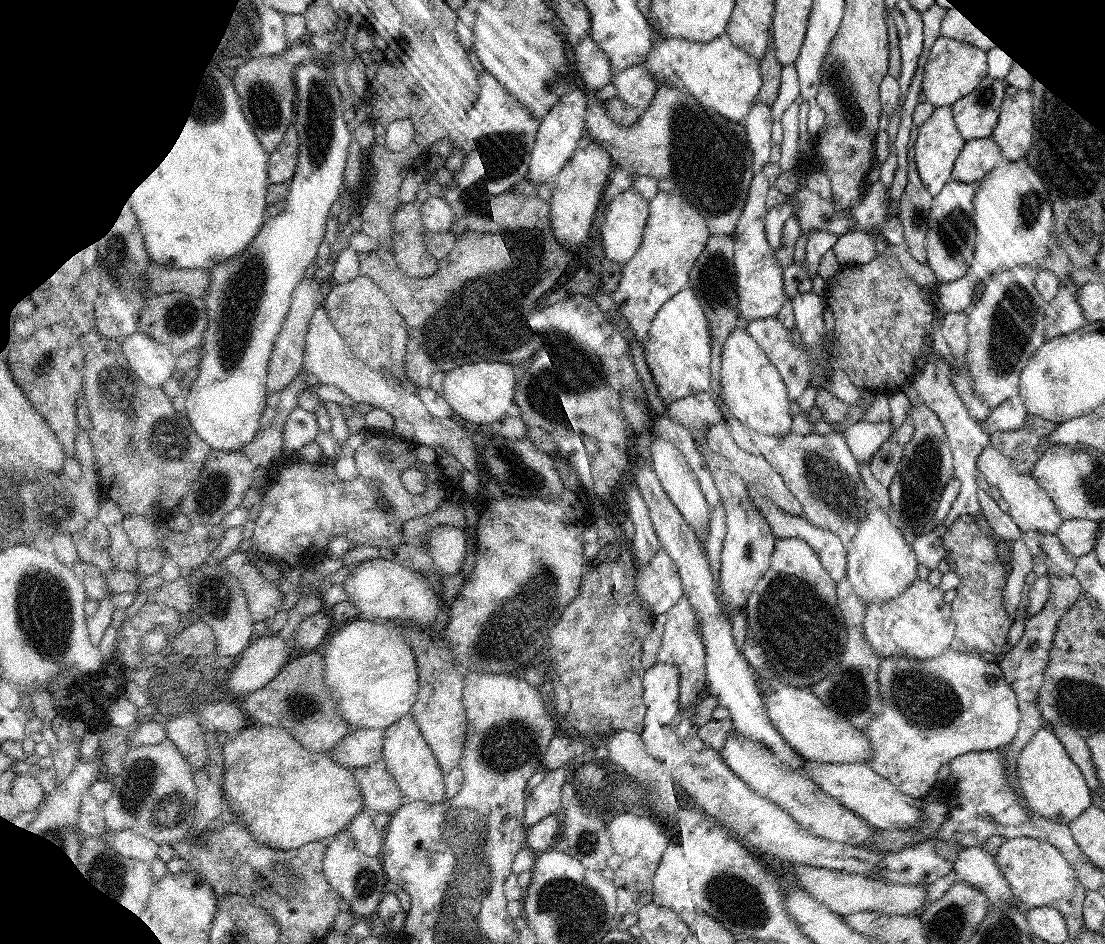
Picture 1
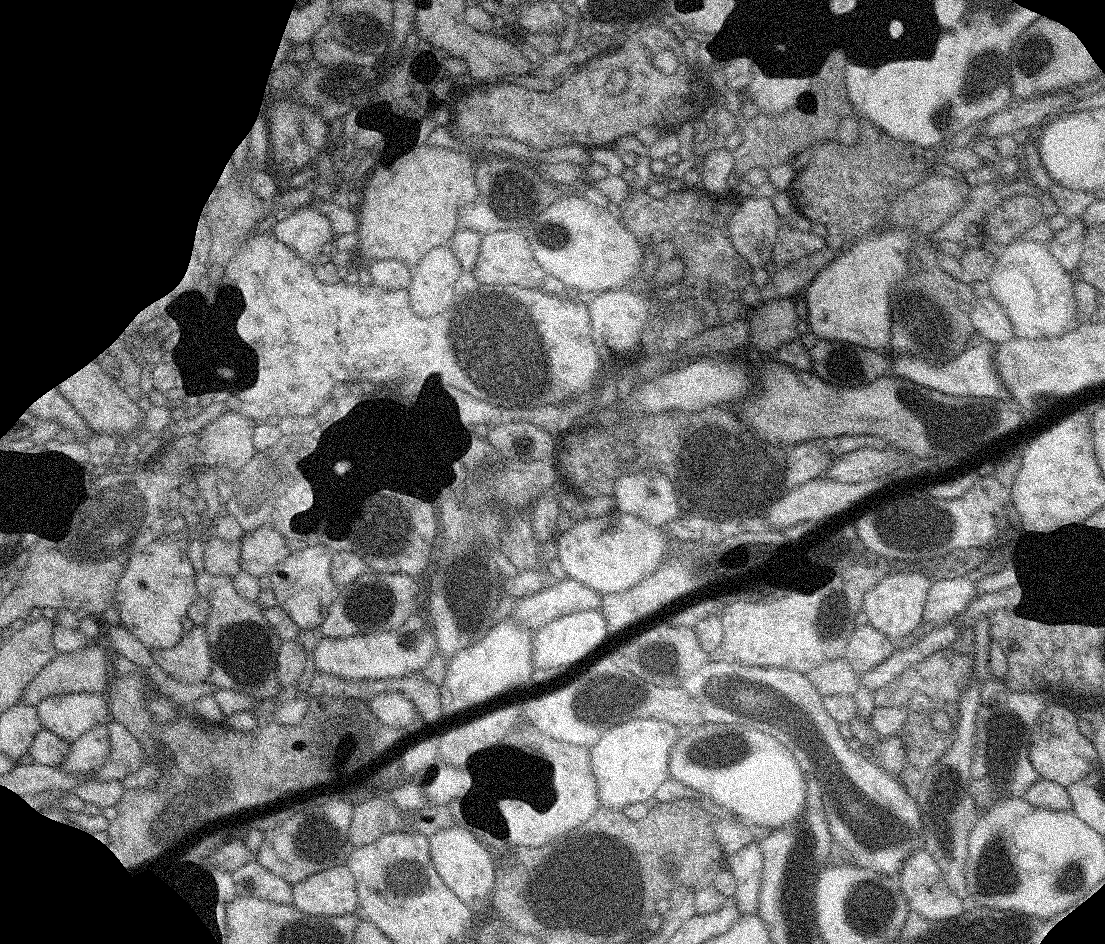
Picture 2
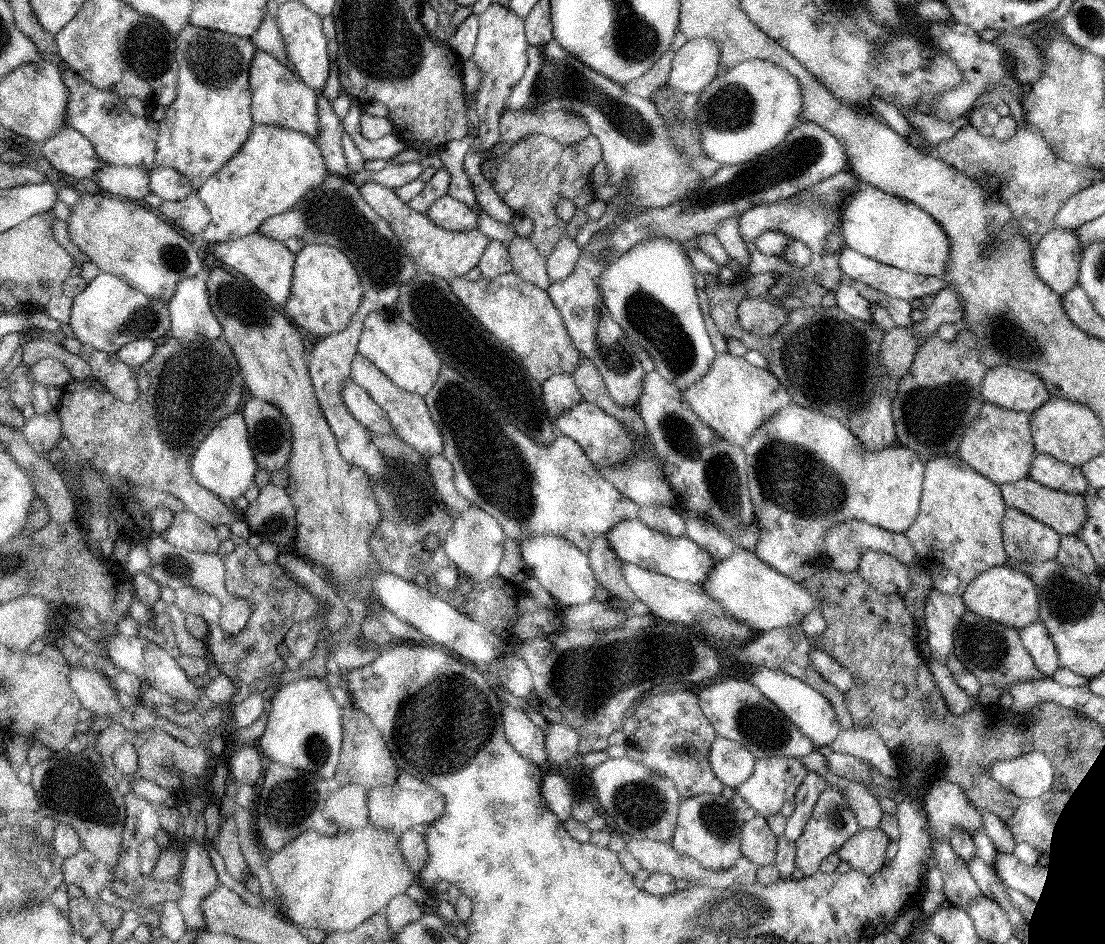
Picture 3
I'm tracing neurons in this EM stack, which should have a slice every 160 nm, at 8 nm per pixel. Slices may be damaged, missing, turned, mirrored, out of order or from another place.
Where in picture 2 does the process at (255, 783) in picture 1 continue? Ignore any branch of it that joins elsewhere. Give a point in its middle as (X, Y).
(407, 207)

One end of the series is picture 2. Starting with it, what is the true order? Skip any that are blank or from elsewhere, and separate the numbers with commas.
2, 3, 1

